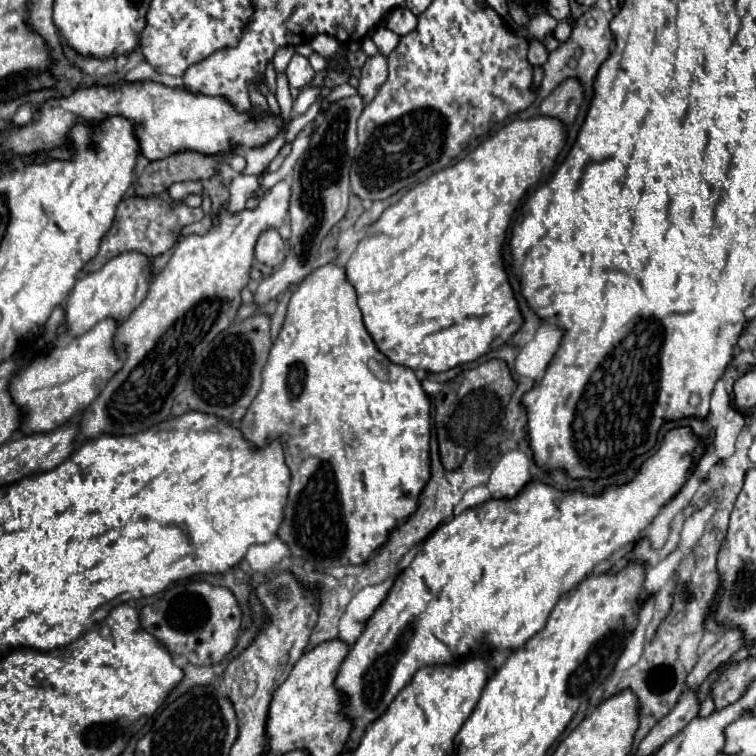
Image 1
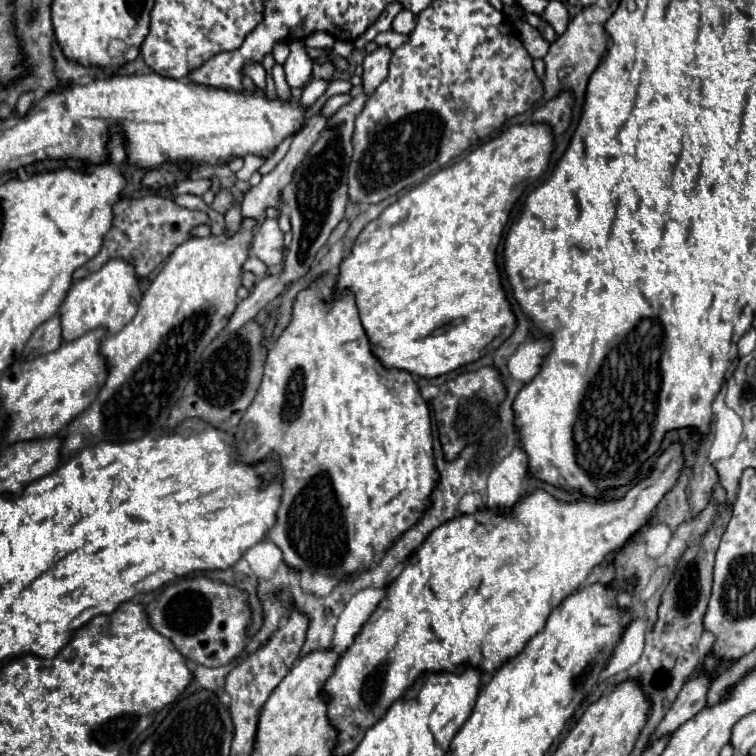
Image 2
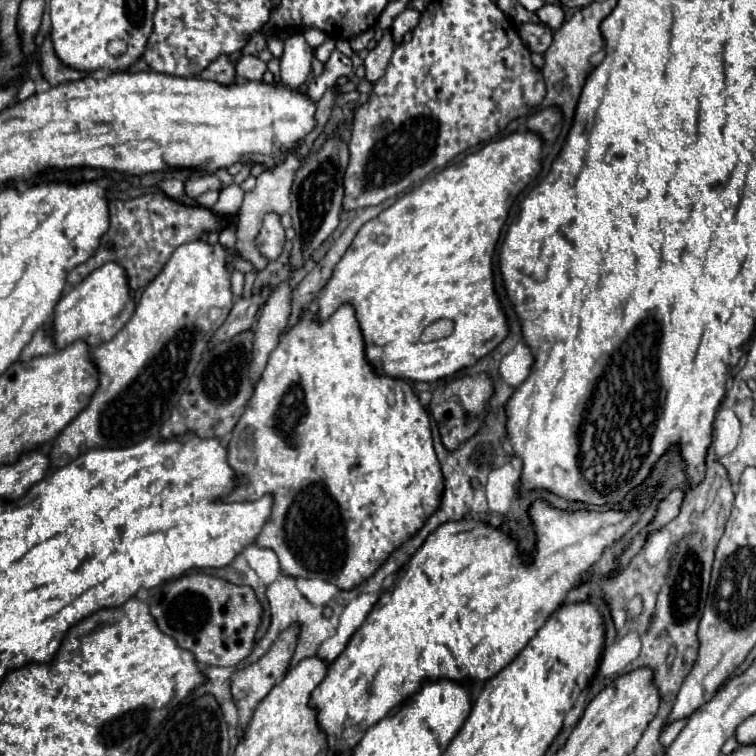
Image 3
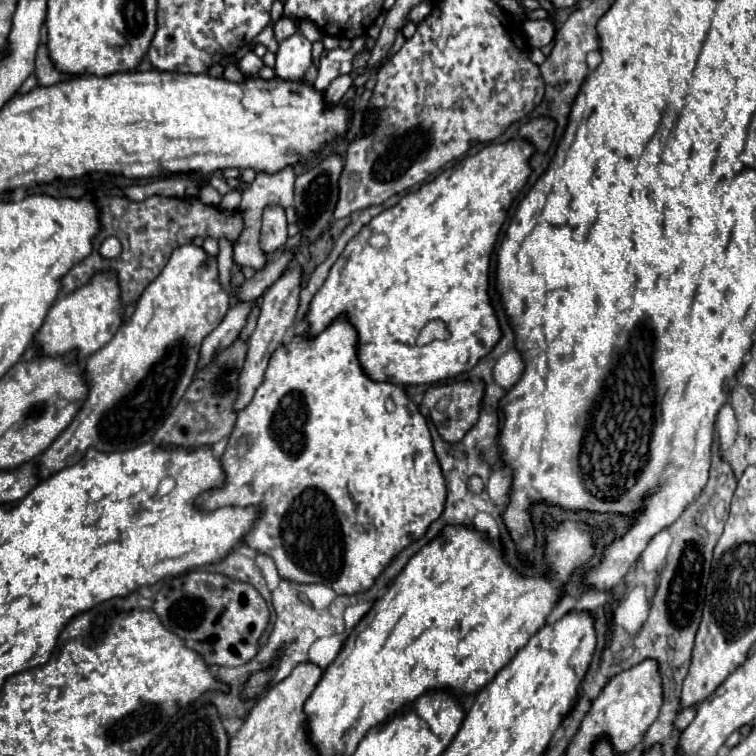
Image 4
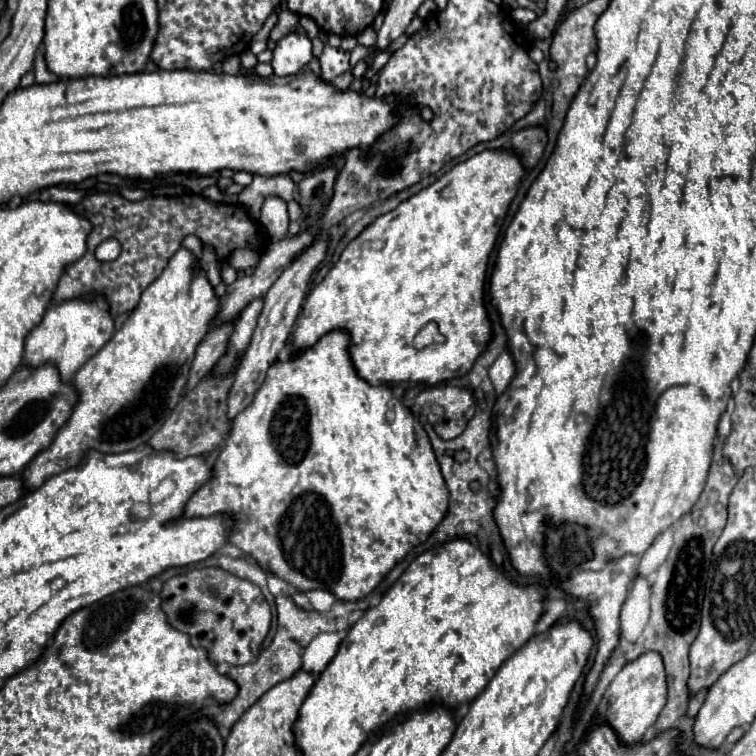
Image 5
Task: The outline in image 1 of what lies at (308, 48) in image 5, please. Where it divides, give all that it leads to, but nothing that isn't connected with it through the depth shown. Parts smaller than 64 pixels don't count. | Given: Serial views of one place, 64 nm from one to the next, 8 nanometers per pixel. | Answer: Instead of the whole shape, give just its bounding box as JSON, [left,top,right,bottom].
[286,54,316,88]

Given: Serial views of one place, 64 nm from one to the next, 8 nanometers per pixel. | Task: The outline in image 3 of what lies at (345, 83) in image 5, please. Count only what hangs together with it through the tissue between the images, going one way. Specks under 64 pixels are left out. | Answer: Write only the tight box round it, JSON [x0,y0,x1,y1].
[236,88,336,270]

